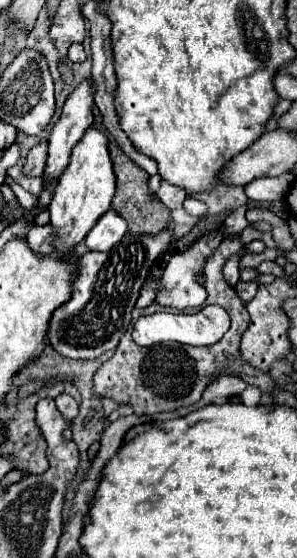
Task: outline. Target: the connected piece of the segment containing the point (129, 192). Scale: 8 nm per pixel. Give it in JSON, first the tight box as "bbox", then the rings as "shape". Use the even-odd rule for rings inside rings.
{"bbox":[94,107,170,235],"shape":[[[94,107],[94,127],[98,131],[102,131],[108,139],[108,151],[110,151],[110,159],[112,159],[112,167],[114,167],[114,175],[116,175],[116,195],[112,199],[112,209],[128,223],[128,231],[130,233],[146,233],[146,235],[154,235],[158,231],[162,231],[168,221],[170,221],[170,211],[166,209],[166,205],[162,201],[158,201],[158,197],[148,189],[148,175],[146,171],[142,171],[116,143],[116,139],[106,131],[106,127],[102,125],[102,117],[100,111]]]}

